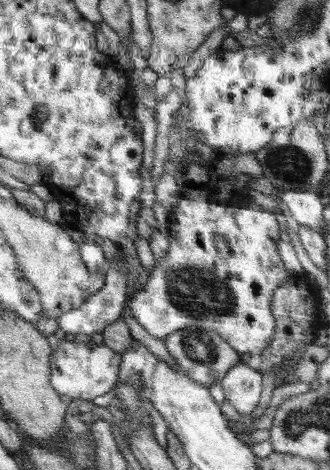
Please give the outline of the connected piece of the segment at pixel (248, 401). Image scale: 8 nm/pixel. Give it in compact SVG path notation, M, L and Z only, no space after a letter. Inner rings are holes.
M240 361L220 381L225 399L235 407L235 411L247 416L255 411L261 401L262 373Z

